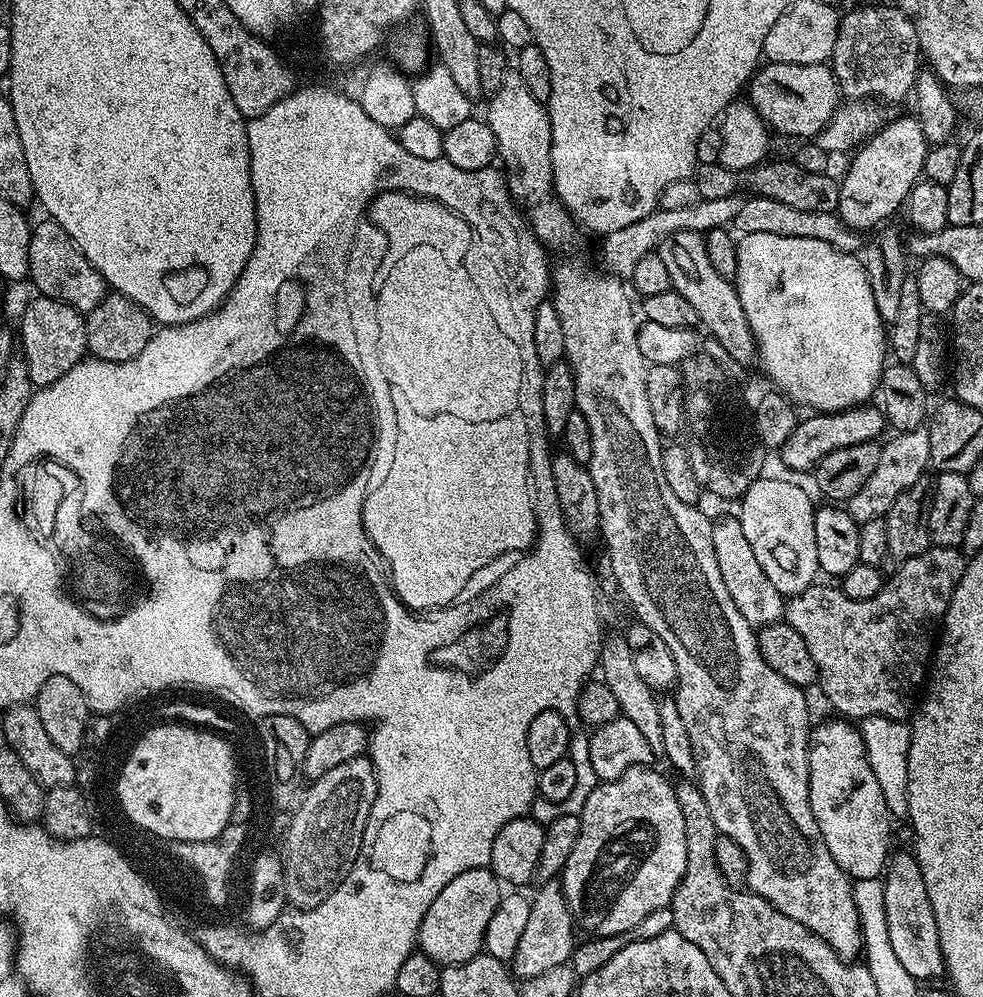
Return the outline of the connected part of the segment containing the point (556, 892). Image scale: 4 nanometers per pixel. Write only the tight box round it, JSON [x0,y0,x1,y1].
[510,882,578,981]

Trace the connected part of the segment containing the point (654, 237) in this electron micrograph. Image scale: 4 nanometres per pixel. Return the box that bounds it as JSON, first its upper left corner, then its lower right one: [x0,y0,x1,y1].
[600,194,742,277]

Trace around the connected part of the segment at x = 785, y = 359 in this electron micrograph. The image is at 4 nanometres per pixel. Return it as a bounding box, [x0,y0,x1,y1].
[734,234,886,414]

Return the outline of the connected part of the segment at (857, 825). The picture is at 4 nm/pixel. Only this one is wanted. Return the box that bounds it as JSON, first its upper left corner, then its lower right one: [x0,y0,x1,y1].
[810,719,894,881]

